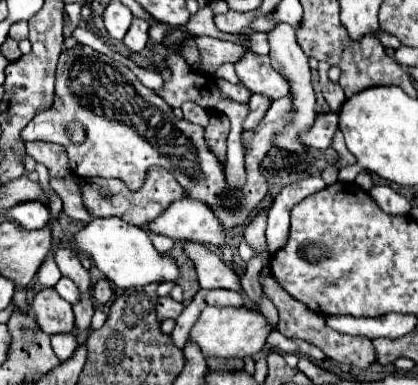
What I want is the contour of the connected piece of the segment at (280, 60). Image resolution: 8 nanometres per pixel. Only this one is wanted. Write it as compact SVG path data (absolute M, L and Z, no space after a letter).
M276 23L276 27L272 31L268 31L268 43L270 43L270 59L272 59L272 67L276 67L276 71L280 71L288 81L290 81L290 91L294 95L294 109L296 109L296 117L294 121L276 137L276 145L286 149L286 151L294 151L294 153L302 153L304 145L298 141L298 133L308 129L314 123L316 111L316 97L314 97L314 89L312 89L312 75L310 75L310 65L308 65L308 57L304 55L302 47L296 43L296 33L292 27L288 27L288 23Z

